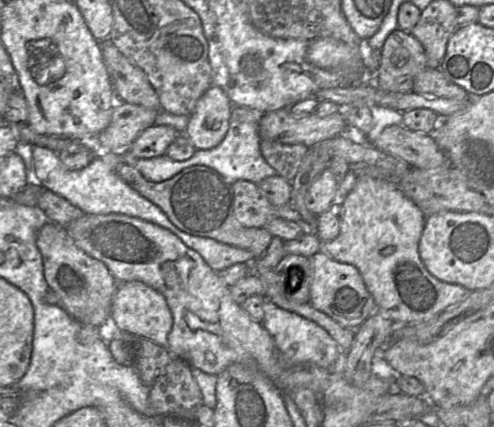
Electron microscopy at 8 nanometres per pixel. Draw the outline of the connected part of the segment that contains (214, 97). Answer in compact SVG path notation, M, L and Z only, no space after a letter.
M212 85L198 100L184 135L197 150L218 146L228 132L233 106L227 94Z

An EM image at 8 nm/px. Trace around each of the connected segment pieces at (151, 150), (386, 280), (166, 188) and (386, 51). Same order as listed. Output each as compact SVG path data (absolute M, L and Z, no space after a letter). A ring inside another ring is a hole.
M154 125L145 129L128 148L120 152L127 154L131 159L163 156L168 146L179 135L171 126Z
M359 176L357 178L357 182L354 188L349 192L349 194L343 201L342 209L343 217L341 220L338 236L331 241L322 242L321 250L325 252L327 255L329 255L332 259L341 263L351 264L359 271L367 290L369 291L369 293L371 294L375 301L376 304L375 311L379 311L383 316L391 319L396 324L407 325L426 322L432 319L434 316L441 313L442 311L444 311L445 309L447 309L448 307L461 302L470 293L467 289L460 285L438 280L427 271L426 267L424 266L423 262L420 259L418 252L419 241L424 229L426 217L419 209L419 207L412 200L406 197L404 193L393 183L379 178Z
M127 163L119 165L118 174L140 195L157 205L177 228L188 234L247 250L254 255L255 260L264 254L271 243L273 236L265 227L248 228L237 221L231 184L212 168L191 166L163 182L147 180L135 166Z
M397 29L381 49L374 84L384 91L409 93L415 77L426 68L427 56L421 42L409 32Z

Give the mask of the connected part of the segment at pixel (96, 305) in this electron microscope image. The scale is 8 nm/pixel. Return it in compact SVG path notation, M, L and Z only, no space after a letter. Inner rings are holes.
M49 221L37 234L37 247L43 258L43 272L59 304L81 325L104 327L109 323L113 296L118 287L108 267L80 249L65 226Z

